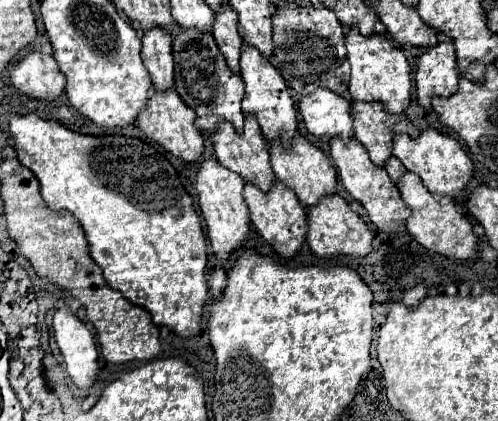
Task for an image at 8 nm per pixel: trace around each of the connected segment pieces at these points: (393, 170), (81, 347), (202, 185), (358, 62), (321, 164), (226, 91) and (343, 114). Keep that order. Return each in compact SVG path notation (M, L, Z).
M390 156L388 160L386 160L386 164L384 164L384 168L386 168L386 172L390 174L390 178L396 182L396 178L400 178L400 172L404 172L406 168L402 166L402 162L396 158L396 156Z
M64 304L54 312L54 338L64 356L66 370L78 388L88 388L96 380L98 372L98 350L94 334L84 326L84 322L70 314Z
M208 156L200 162L198 174L196 174L198 204L206 220L206 226L208 226L212 250L220 260L226 260L236 248L244 246L250 234L250 226L248 226L250 216L248 216L248 208L242 198L242 186L244 186L242 176L236 172L228 172L224 166L220 166L216 156Z
M350 28L346 34L346 58L352 66L350 76L350 94L352 100L380 100L384 102L388 112L404 112L404 108L410 104L410 66L402 50L394 48L392 42L384 34L372 34L362 36L356 32L356 28Z
M296 134L290 142L290 148L286 148L280 142L280 138L274 138L274 142L272 140L268 142L268 148L270 148L270 166L274 170L274 176L294 190L294 194L298 196L304 208L316 204L320 196L336 192L336 170L332 168L328 156L304 136Z
M180 30L172 42L174 52L174 86L180 98L196 110L194 124L200 130L214 132L218 120L228 120L236 130L242 130L242 110L240 102L244 96L244 82L238 72L232 72L216 46L210 32L200 30Z
M316 88L312 94L306 94L298 112L310 134L314 136L340 136L344 140L352 138L352 116L348 112L350 102L340 94L334 94L326 88Z

